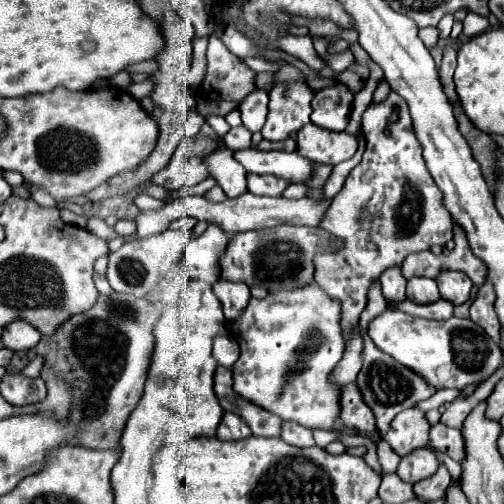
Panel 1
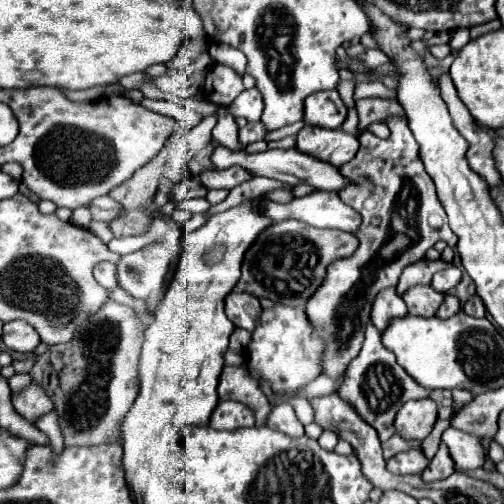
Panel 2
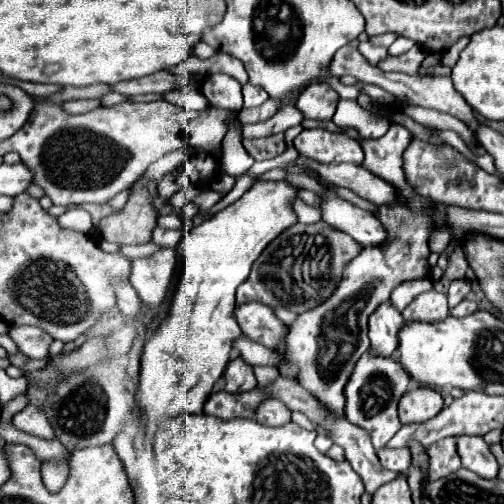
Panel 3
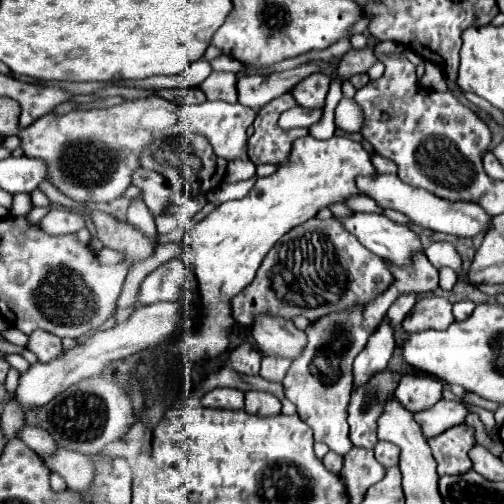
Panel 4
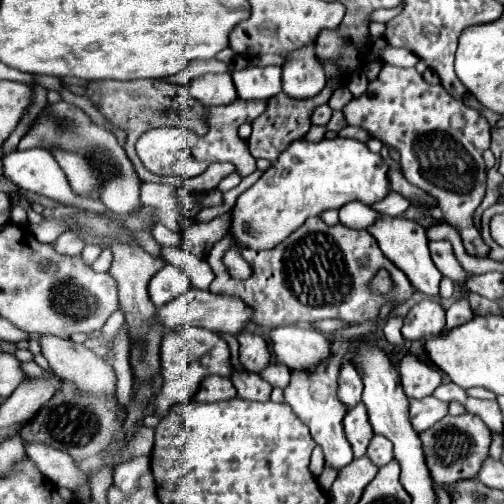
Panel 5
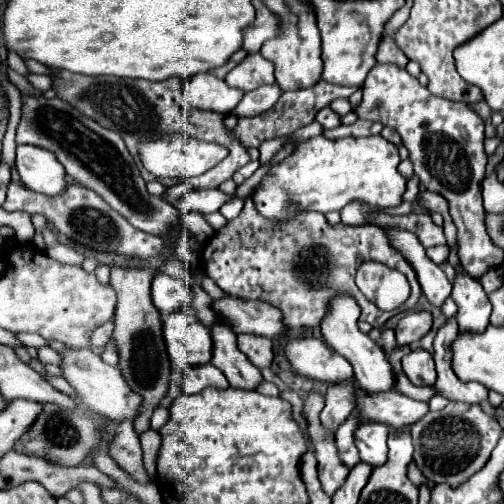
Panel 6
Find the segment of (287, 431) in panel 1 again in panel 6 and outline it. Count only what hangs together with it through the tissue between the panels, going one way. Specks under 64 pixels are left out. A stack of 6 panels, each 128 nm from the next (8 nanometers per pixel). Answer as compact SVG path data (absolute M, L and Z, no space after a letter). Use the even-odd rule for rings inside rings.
M220 320L214 324L214 328L210 332L212 332L212 340L214 340L212 364L224 372L224 376L228 378L232 388L256 390L262 382L262 374L238 350L236 334L232 334L232 330Z

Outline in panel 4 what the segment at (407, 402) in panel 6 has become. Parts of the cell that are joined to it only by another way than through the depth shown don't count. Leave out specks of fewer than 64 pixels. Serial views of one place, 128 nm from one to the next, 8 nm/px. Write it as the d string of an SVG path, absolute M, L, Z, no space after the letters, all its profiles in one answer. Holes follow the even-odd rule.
M440 400L436 406L422 410L414 416L414 420L420 424L426 438L438 436L446 432L448 428L454 428L456 424L464 424L464 418L470 414L470 410L458 402L458 400Z

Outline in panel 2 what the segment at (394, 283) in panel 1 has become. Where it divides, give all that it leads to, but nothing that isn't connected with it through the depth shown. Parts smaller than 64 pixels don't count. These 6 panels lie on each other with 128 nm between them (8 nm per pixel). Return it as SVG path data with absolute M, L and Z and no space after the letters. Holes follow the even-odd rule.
M384 288L384 292L380 292L380 296L376 296L376 300L372 304L370 318L376 324L376 328L382 332L394 316L406 316L406 314L408 314L406 304L404 304L402 296L396 292L396 288Z

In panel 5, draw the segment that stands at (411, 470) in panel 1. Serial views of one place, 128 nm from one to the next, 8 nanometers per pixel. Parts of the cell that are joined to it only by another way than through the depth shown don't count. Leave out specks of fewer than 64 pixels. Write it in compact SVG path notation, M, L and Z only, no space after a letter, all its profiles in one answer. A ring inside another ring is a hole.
M376 434L376 436L372 438L366 454L368 454L368 458L370 458L376 466L384 466L384 464L388 464L388 462L394 458L394 456L392 456L392 442L390 442L388 438Z

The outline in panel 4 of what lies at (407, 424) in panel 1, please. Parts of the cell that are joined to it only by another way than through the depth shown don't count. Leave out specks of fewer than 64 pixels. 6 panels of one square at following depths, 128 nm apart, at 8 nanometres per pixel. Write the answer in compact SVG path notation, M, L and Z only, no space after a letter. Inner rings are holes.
M404 374L396 388L396 398L408 412L422 412L442 398L442 382L428 374Z

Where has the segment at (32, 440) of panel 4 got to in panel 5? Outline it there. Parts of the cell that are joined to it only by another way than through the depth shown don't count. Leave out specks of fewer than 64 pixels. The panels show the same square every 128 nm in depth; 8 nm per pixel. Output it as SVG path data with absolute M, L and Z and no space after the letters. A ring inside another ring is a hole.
M26 444L26 454L34 460L34 464L44 472L48 480L52 480L56 486L64 486L68 490L76 490L84 484L82 472L76 468L74 460L48 444Z

